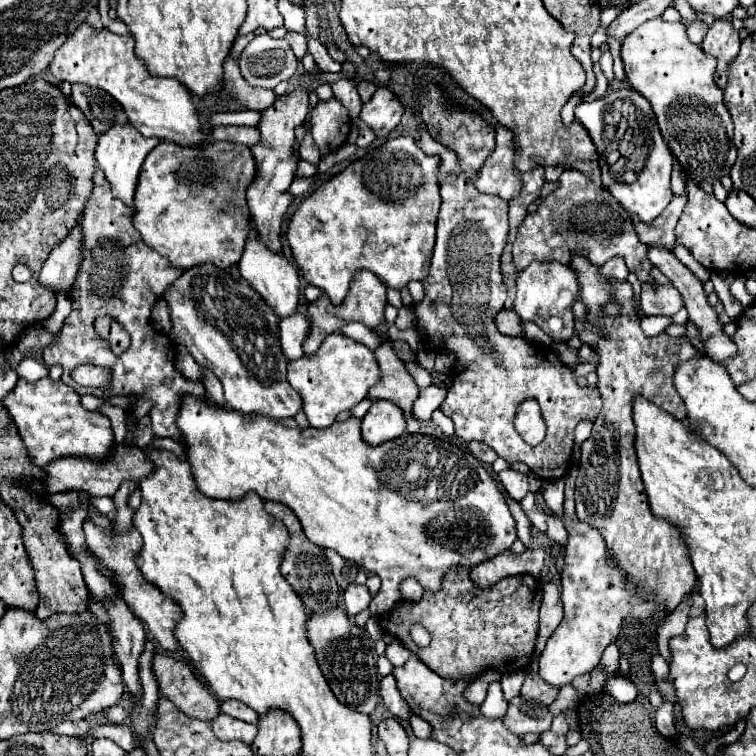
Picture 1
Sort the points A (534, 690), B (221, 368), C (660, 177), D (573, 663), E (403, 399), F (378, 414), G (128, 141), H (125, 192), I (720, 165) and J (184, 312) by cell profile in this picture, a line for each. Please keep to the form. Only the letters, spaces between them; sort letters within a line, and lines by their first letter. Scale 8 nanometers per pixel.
A
B J
C
D
E
F
G H
I

